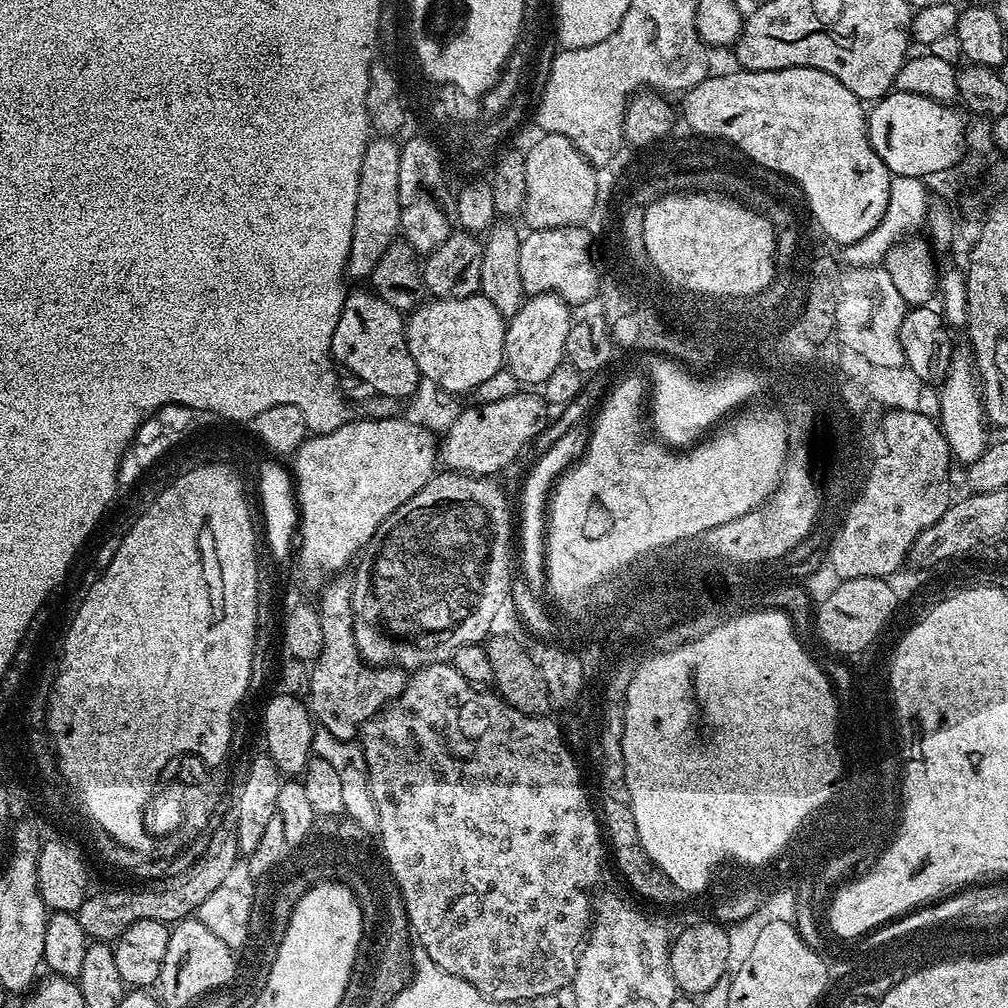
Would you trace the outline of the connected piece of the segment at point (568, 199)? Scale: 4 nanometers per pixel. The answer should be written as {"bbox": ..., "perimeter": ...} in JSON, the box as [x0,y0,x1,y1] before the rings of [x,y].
{"bbox":[522,133,598,229],"perimeter":[[[550,133],[541,135],[541,140],[536,140],[532,144],[532,149],[524,152],[526,162],[526,202],[522,213],[522,220],[529,225],[529,229],[538,228],[564,228],[568,224],[577,226],[593,219],[592,212],[595,209],[596,191],[598,180],[596,180],[597,169],[589,162],[587,157],[575,146],[575,142],[564,137],[560,133]]]}

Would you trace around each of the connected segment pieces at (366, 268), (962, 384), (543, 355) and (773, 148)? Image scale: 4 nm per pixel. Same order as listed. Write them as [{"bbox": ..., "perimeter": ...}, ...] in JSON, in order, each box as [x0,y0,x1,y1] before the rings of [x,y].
[{"bbox":[347,138,400,281],"perimeter":[[[392,138],[369,139],[362,170],[358,178],[358,206],[354,206],[354,234],[350,242],[347,275],[367,281],[380,265],[380,259],[400,232],[400,203],[398,202],[398,158],[400,144]]]},{"bbox":[938,348,990,464],"perimeter":[[[962,348],[952,356],[947,378],[939,387],[940,415],[938,422],[944,432],[953,457],[960,463],[971,464],[985,453],[990,445],[988,438],[987,416],[984,413],[984,401],[981,399],[980,381],[971,353]]]},{"bbox":[504,292,574,385],"perimeter":[[[544,292],[541,296],[529,295],[523,301],[520,309],[507,321],[504,329],[504,363],[512,371],[514,378],[520,380],[521,385],[544,385],[546,378],[550,378],[550,373],[566,359],[564,354],[566,350],[566,334],[570,334],[574,320],[574,315],[572,316],[571,311],[573,312],[573,309],[568,301],[564,300],[561,296]]]},{"bbox":[683,68,894,246],"perimeter":[[[779,68],[765,72],[746,71],[743,75],[728,76],[728,79],[721,79],[717,74],[712,74],[700,85],[688,90],[683,99],[685,99],[684,120],[700,135],[700,138],[709,138],[711,134],[716,133],[719,141],[724,142],[728,139],[729,145],[733,149],[743,145],[743,148],[746,148],[747,152],[751,152],[756,160],[761,160],[764,164],[771,165],[772,168],[784,169],[784,172],[790,172],[792,176],[796,176],[796,179],[804,184],[804,188],[807,188],[809,200],[812,200],[812,207],[816,209],[820,223],[824,224],[823,228],[827,228],[826,234],[833,245],[836,243],[840,244],[839,246],[847,246],[858,242],[862,238],[866,238],[866,234],[870,234],[870,230],[874,230],[882,222],[882,218],[886,214],[886,206],[890,202],[890,186],[894,177],[882,162],[882,158],[878,158],[874,146],[868,140],[868,117],[865,105],[850,90],[846,90],[846,86],[842,86],[842,82],[838,82],[838,78],[813,68]]]}]

